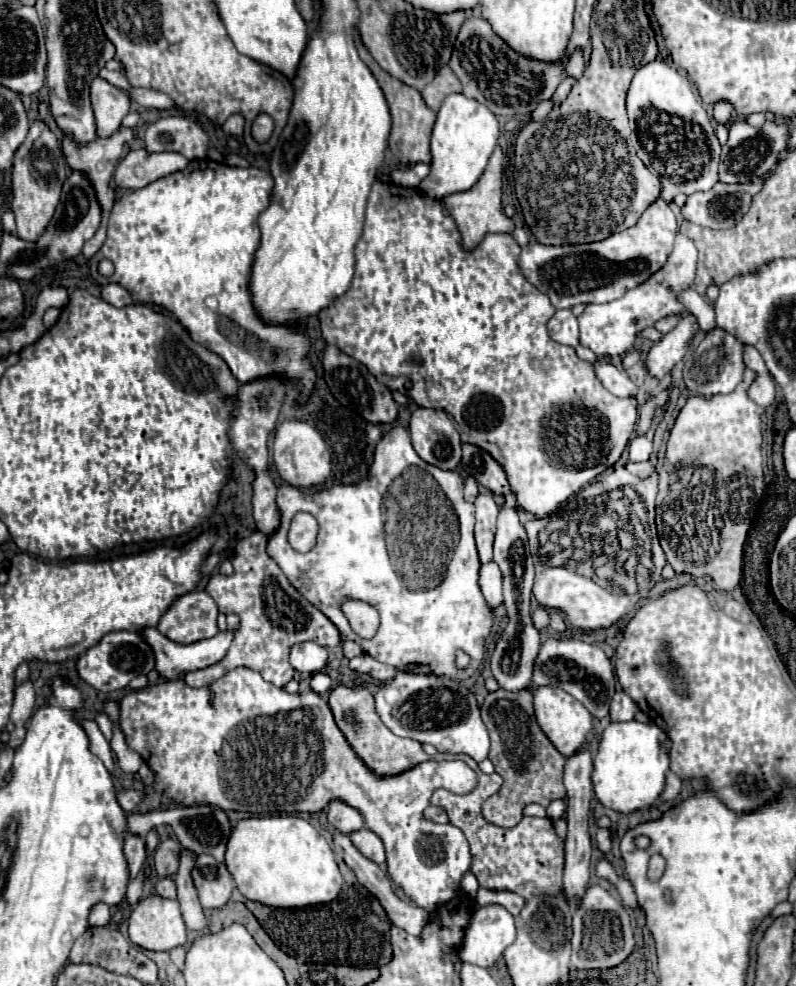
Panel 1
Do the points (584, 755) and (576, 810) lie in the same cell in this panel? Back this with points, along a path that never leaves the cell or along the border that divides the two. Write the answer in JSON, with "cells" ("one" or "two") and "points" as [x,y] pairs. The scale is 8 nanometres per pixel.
{"cells":"one","points":[[584,807]]}

